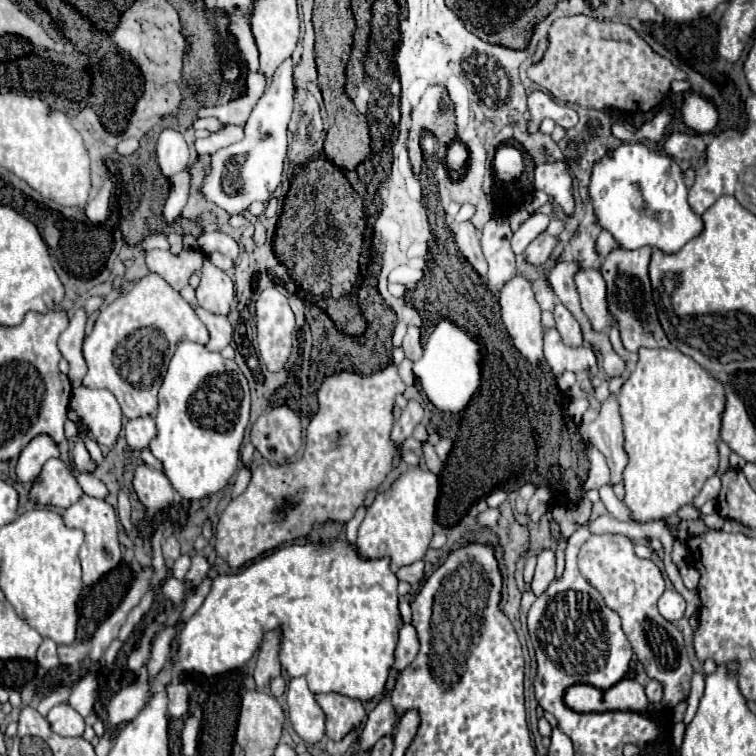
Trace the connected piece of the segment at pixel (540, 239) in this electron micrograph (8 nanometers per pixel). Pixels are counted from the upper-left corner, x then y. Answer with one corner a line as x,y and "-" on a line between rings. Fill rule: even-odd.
539,234
539,236
527,246
527,250
525,250
525,260
527,260
527,264
533,264
533,266
543,264
543,262
551,256
555,244
557,244
557,238
547,236
547,234

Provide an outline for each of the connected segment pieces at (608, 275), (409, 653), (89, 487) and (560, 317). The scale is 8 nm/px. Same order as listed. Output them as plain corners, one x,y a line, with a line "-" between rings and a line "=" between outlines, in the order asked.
615,248
609,256
605,256
601,264
601,274
607,282
607,310
611,314
611,320
617,322
621,342
629,352
637,352
639,348
671,346
659,324
657,308
653,304
653,292
647,272
649,258
651,258
651,248
639,248
635,252
623,252
623,248
=
403,624
399,630
399,642
395,648
395,670
403,670
419,652
419,638
413,624
=
73,468
73,472
75,472
75,476
77,476
77,480
79,480
79,484
81,484
81,488
87,496
95,496
95,498
101,498
101,500
105,500
109,496
107,486
99,478
95,478
91,474
83,474
77,468
=
563,304
555,306
555,326
563,338
563,342
571,348
577,348
583,344
581,332
579,332
579,324
575,324
575,318
571,316
571,312
567,312
567,308
563,308

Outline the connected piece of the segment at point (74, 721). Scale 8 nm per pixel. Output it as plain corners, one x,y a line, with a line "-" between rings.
67,702
53,706
47,714
47,720
49,720
53,732
57,732
59,736
81,736
85,730
83,716
79,712
75,712

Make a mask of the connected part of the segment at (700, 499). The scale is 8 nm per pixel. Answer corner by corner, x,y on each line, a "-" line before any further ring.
715,474
705,482
701,492
694,498
693,505
697,508
701,508
708,500
716,499
721,490
721,486
720,477

